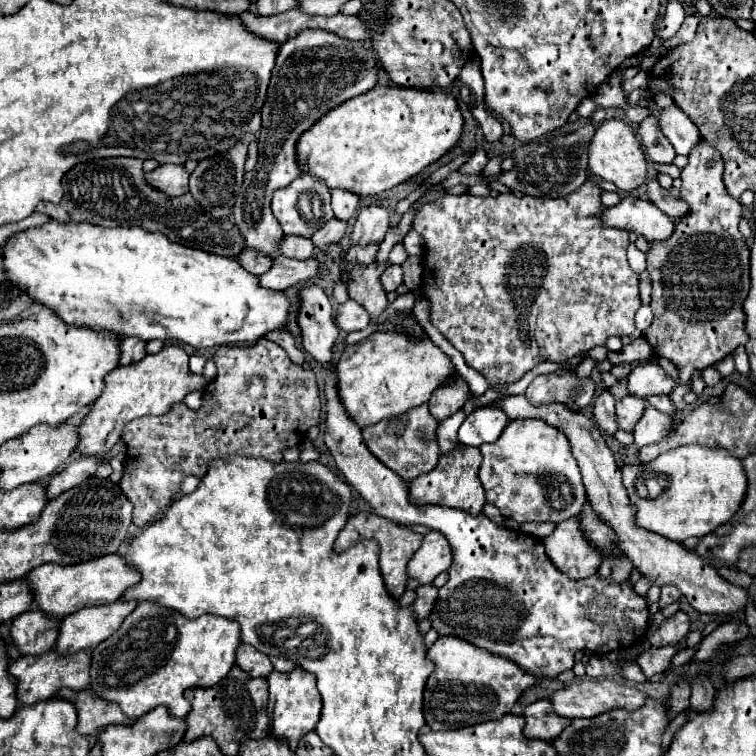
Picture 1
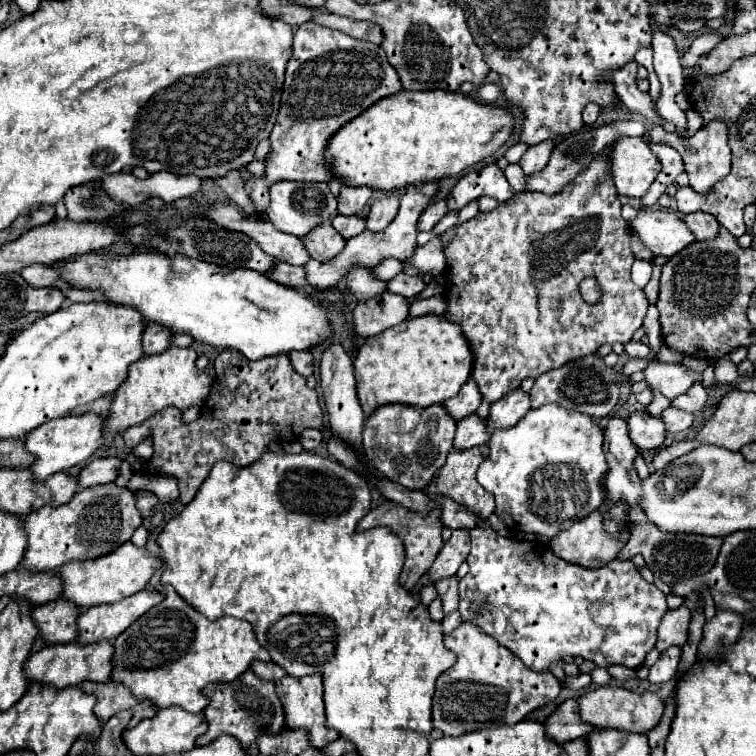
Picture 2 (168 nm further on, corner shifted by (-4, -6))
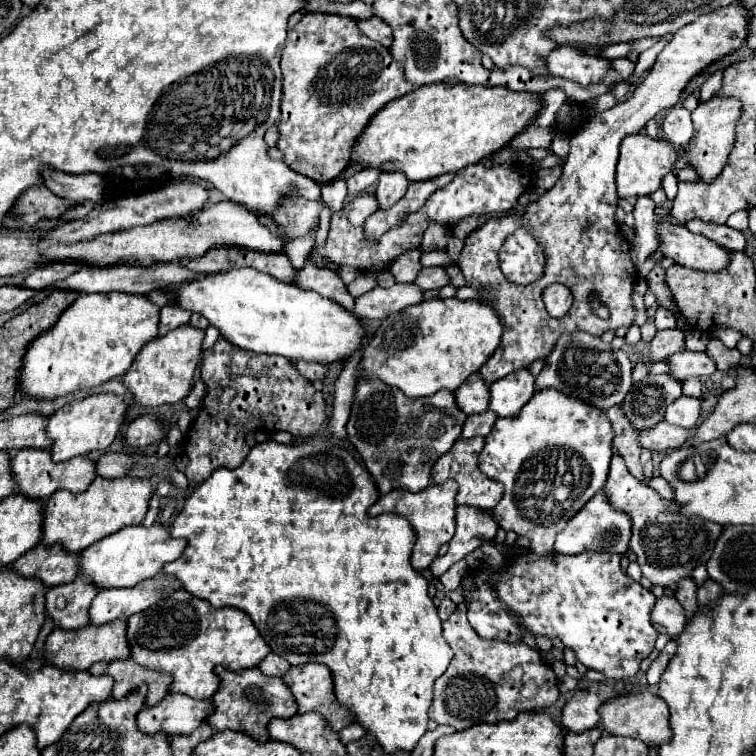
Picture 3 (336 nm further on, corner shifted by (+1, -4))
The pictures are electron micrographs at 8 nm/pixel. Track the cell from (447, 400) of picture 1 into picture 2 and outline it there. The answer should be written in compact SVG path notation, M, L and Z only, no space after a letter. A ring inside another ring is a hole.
M469 378L463 388L459 390L459 396L447 400L447 404L443 404L447 408L447 414L451 414L451 418L461 420L469 414L475 414L475 410L481 404L481 392L477 388L477 384Z

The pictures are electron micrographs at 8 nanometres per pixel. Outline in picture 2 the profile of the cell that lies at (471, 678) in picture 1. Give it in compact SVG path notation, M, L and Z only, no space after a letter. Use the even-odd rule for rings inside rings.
M463 622L445 636L445 648L457 656L457 662L437 678L433 696L433 726L445 736L517 724L531 710L555 700L561 690L561 684L553 674L527 670L515 654L507 652L507 648L499 646L473 624Z

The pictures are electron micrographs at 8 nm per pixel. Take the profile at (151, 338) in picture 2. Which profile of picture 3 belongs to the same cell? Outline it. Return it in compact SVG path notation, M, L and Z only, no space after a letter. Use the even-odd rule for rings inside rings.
M170 304L164 306L160 310L160 336L168 334L170 330L174 330L174 328L178 328L182 324L186 324L190 320L190 316L192 314L182 310L182 306L170 306Z

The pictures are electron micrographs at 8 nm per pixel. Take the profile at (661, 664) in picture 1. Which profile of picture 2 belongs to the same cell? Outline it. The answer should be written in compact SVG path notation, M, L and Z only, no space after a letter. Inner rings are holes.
M671 646L669 650L665 650L659 656L659 660L651 666L651 670L649 670L649 682L661 684L661 682L671 680L677 674L679 656L681 656L681 648L679 646Z

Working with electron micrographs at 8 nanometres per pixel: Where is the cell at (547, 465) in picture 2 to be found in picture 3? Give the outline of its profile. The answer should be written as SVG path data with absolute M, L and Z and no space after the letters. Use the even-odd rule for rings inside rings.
M538 390L532 400L514 416L498 418L492 432L486 436L486 446L480 452L478 468L492 480L504 484L504 496L492 510L494 520L506 532L512 530L530 540L530 550L536 554L550 554L558 532L566 522L598 492L608 478L608 466L612 458L614 430L606 412L578 402L560 390Z

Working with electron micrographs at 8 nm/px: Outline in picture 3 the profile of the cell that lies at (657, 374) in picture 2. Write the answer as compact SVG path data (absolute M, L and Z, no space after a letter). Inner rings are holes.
M682 350L678 354L674 354L672 358L668 358L668 364L672 368L672 376L676 376L678 380L684 380L688 376L712 376L716 372L714 360L706 354L706 352L690 352L690 350Z

